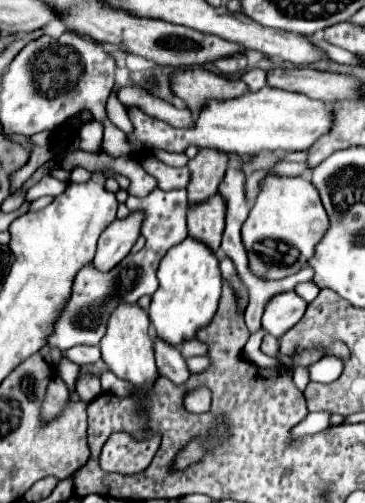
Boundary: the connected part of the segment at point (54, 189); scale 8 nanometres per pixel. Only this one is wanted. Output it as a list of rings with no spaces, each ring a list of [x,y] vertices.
[[[46,174],[38,184],[34,184],[30,190],[28,190],[28,194],[26,194],[26,200],[36,200],[36,198],[40,198],[40,196],[58,196],[58,194],[62,194],[66,190],[66,184],[64,182],[60,182],[60,180],[56,180],[56,178],[52,178],[50,174]]]

